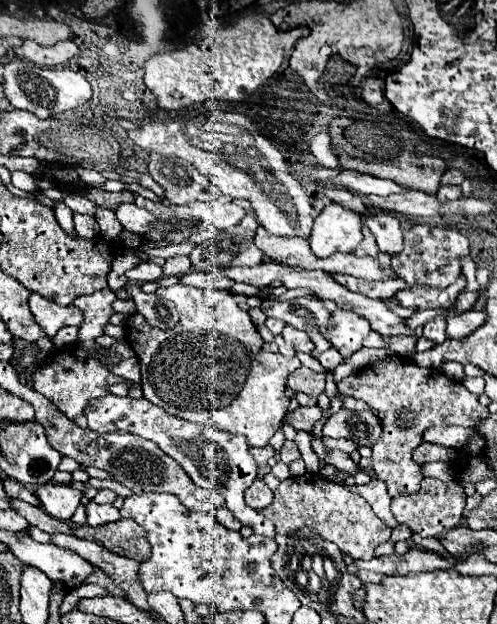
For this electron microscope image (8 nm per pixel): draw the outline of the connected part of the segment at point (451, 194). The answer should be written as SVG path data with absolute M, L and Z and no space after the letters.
M442 186L442 188L438 190L438 194L436 194L436 198L438 198L440 202L458 200L460 196L462 196L462 192L460 192L460 186Z

